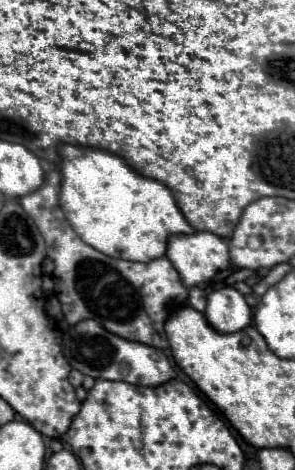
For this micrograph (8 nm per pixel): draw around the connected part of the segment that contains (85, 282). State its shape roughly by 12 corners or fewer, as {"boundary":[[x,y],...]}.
{"boundary":[[61,171],[19,203],[55,263],[65,321],[165,349],[189,291],[167,257],[127,263],[83,243]]}

